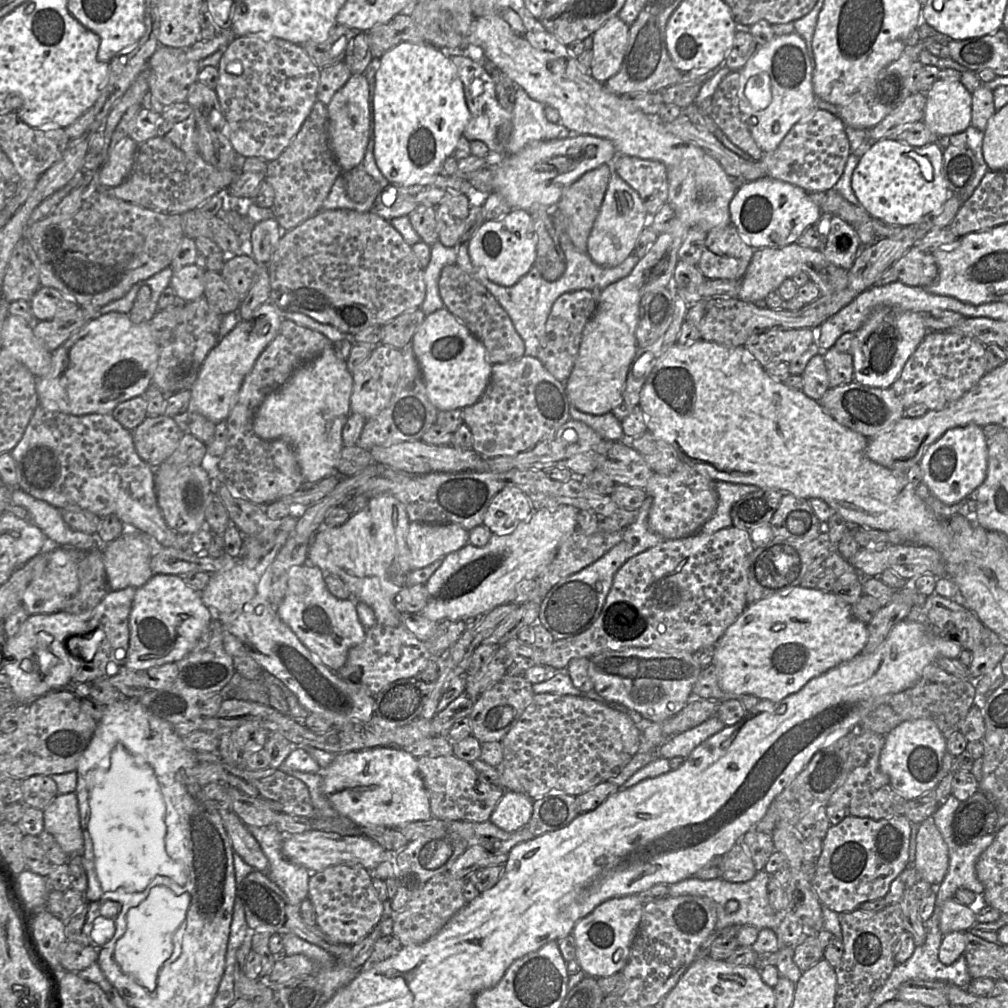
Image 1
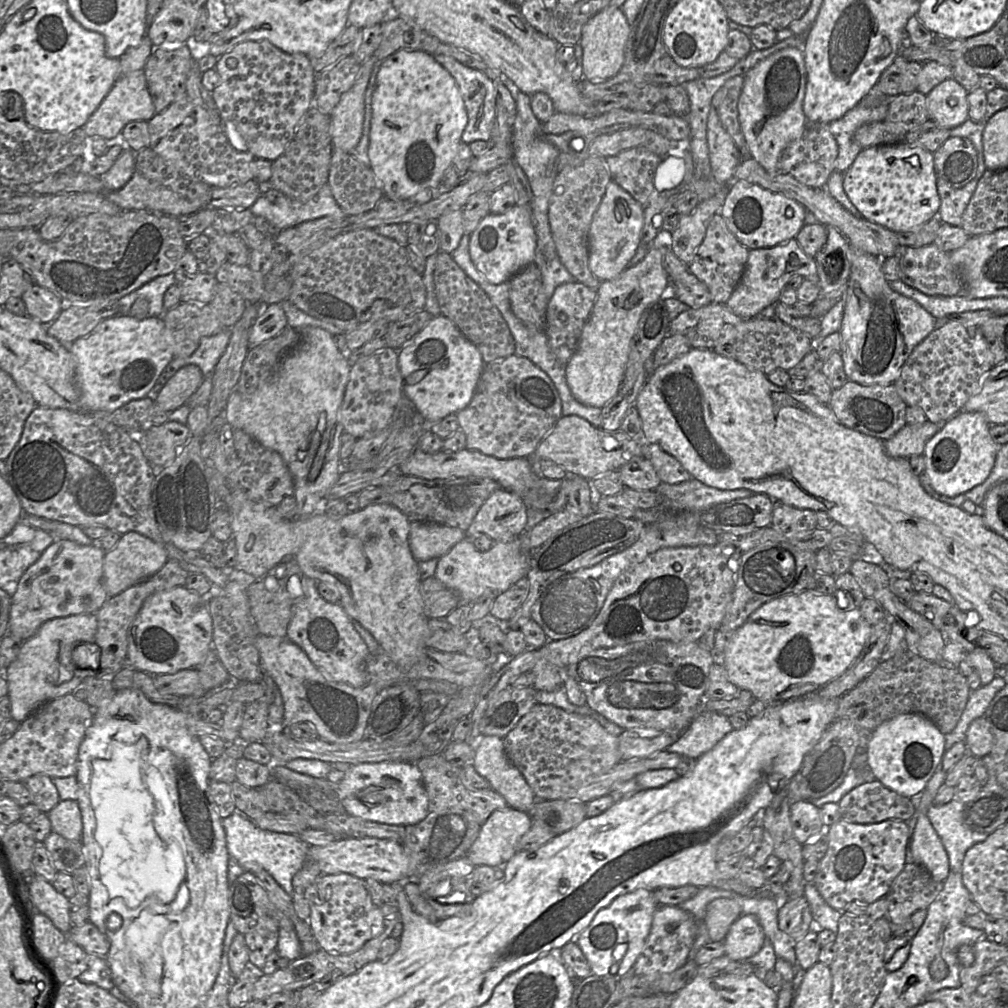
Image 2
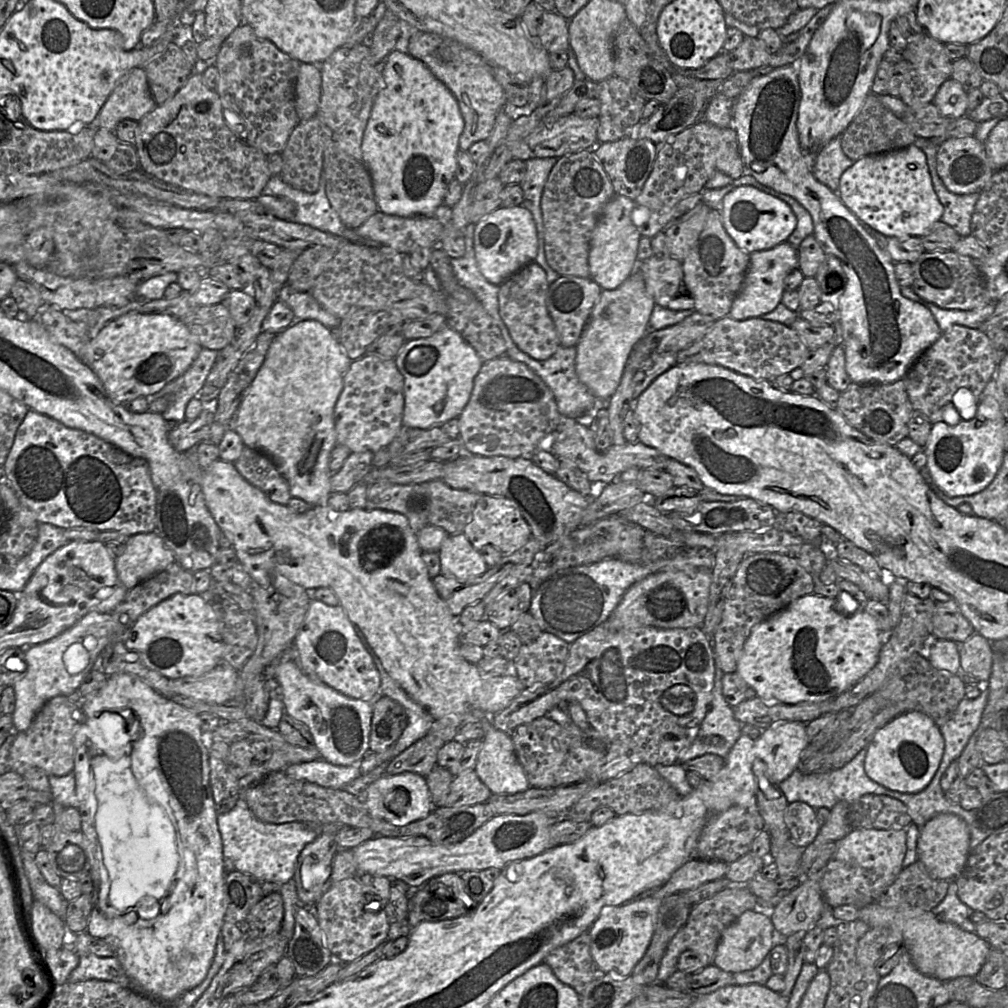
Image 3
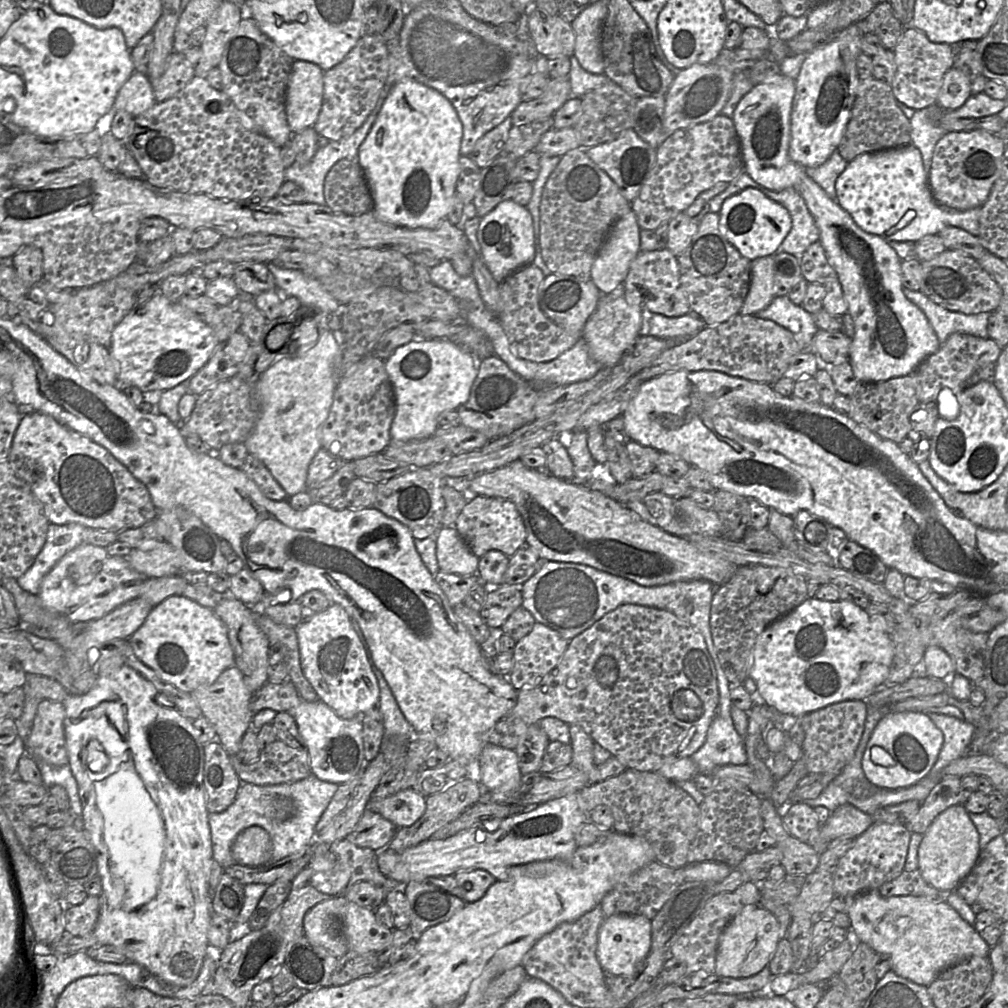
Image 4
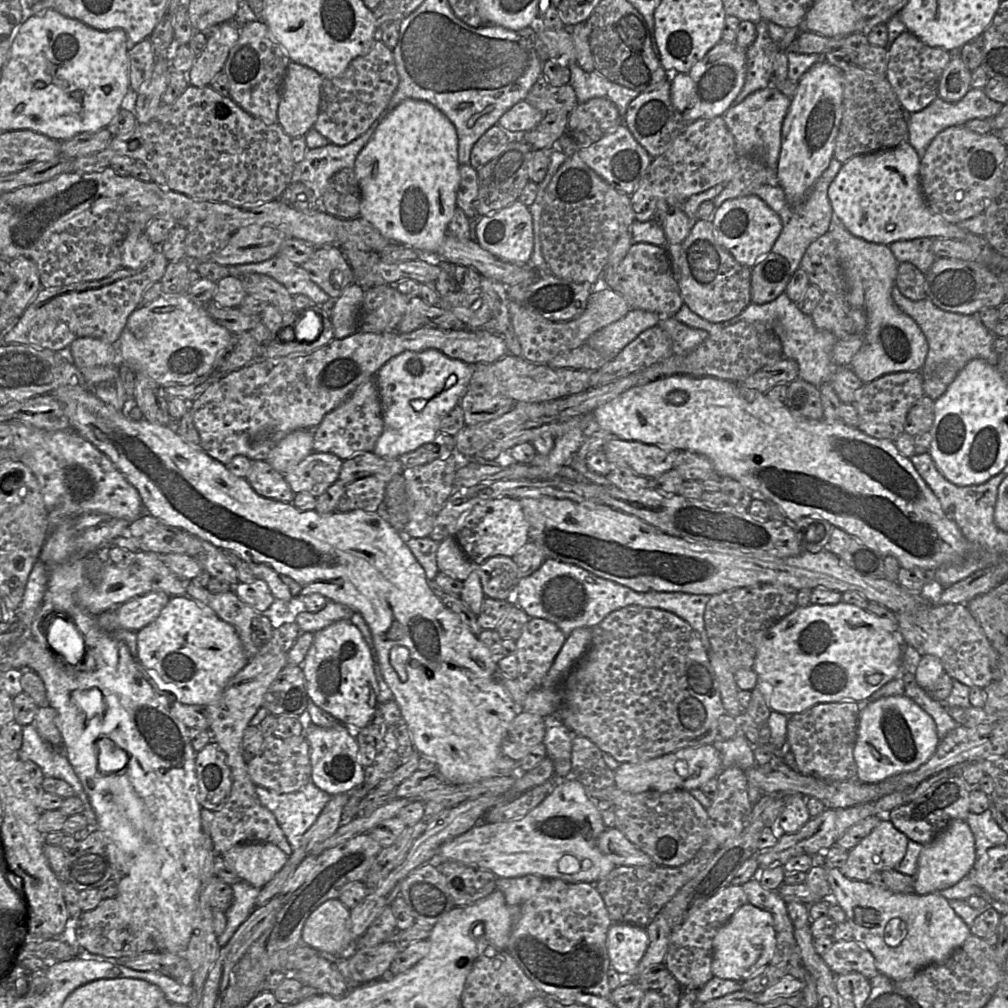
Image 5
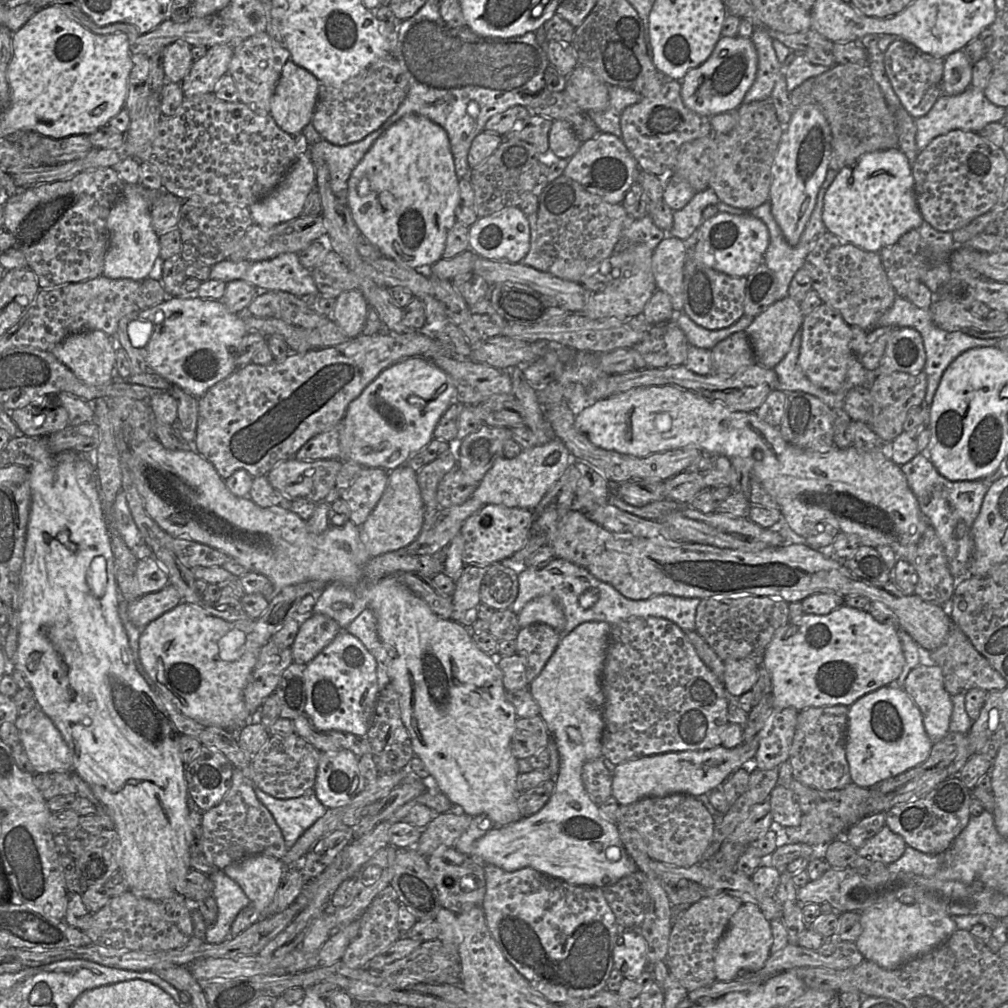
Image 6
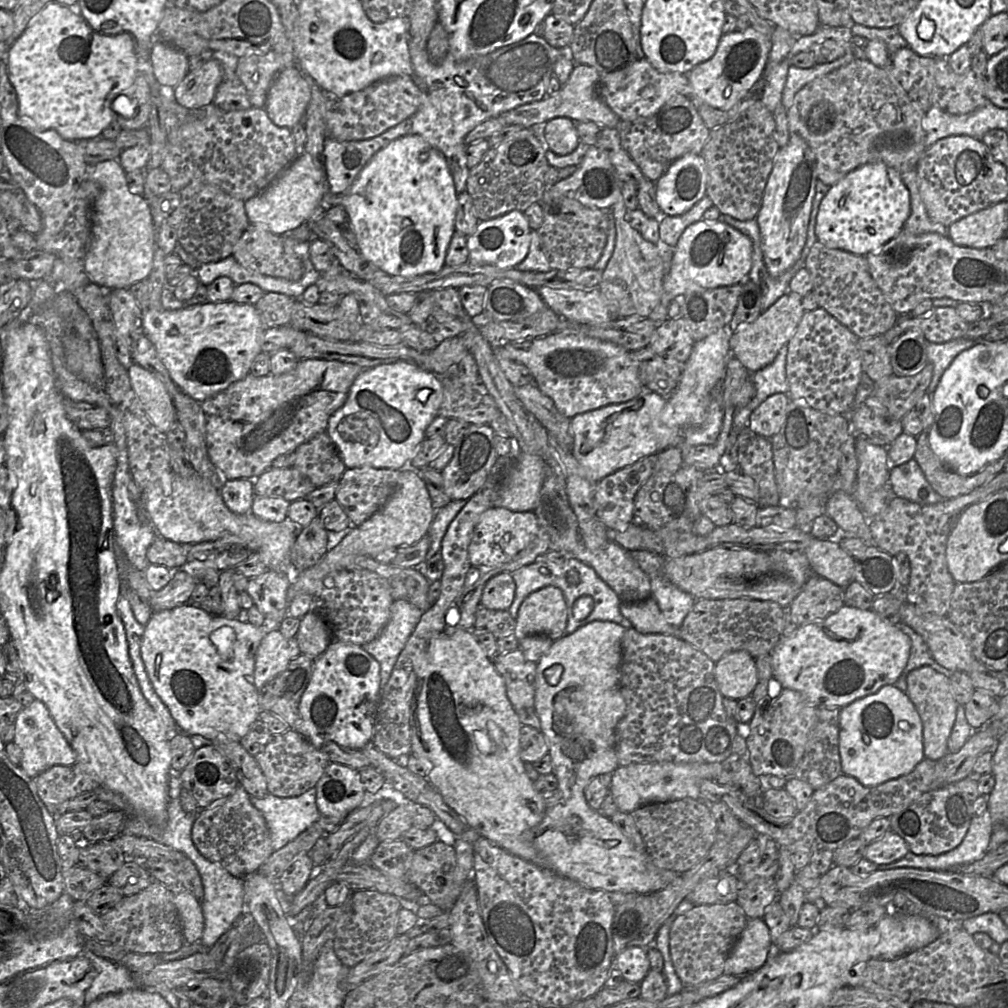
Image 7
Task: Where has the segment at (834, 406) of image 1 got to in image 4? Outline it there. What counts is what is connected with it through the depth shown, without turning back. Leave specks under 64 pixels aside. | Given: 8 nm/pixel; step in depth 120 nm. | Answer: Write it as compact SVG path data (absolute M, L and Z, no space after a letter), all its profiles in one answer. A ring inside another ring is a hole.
M911 374L886 381L860 383L858 389L850 396L850 402L848 416L851 419L881 438L899 444L908 435L910 417L919 403L915 377Z

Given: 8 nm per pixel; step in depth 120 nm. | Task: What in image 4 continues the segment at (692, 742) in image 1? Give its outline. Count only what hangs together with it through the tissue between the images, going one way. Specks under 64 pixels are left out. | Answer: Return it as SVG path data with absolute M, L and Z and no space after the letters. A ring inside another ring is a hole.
M714 660L719 690L719 705L717 713L708 729L704 744L690 756L701 774L713 776L714 771L723 765L743 765L747 763L744 739L738 734L731 717L732 701L730 698L730 682L728 681L720 660Z

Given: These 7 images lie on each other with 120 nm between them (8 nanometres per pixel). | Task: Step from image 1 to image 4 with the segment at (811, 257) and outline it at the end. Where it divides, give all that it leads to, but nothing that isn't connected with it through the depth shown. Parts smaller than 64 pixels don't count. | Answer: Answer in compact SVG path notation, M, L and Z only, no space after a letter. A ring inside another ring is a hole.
M774 255L764 256L750 262L750 285L739 311L742 316L756 315L775 298L773 294Z

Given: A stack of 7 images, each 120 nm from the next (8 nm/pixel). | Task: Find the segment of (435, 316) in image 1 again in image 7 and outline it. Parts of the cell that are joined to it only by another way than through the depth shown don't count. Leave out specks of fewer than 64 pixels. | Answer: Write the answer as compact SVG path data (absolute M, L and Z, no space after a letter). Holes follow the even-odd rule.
M406 361L364 369L354 380L345 403L329 418L326 433L334 442L346 468L371 466L405 470L425 437L428 425L439 416L443 385L432 372Z

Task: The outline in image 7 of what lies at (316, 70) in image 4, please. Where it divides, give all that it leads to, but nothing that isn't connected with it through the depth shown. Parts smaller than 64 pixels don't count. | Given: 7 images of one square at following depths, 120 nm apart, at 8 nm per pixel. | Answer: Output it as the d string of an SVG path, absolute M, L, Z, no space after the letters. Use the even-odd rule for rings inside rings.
M298 66L283 68L267 94L264 109L270 120L291 129L302 118L311 99L310 86Z

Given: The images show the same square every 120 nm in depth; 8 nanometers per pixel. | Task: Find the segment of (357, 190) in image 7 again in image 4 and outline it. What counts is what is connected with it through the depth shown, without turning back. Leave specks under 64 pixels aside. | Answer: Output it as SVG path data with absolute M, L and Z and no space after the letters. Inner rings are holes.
M412 79L396 83L358 150L376 218L410 229L434 229L446 219L456 192L461 139L462 123L445 96Z

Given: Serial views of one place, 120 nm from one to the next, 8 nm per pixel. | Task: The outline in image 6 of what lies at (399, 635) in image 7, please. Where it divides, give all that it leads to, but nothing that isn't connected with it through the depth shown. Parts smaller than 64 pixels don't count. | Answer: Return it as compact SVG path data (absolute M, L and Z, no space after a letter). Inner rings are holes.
M367 607L345 629L357 637L375 657L379 690L390 682L388 666L390 656L387 647L381 641L377 631L377 619L374 612Z

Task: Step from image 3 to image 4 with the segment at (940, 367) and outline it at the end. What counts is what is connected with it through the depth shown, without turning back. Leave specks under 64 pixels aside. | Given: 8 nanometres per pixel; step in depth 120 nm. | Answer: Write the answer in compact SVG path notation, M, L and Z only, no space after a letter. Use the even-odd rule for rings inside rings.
M961 332L951 334L913 373L919 403L938 404L938 395L943 388L950 389L955 396L960 395L966 387L967 380L980 368L996 363L1001 352L1002 348L990 338L980 338Z

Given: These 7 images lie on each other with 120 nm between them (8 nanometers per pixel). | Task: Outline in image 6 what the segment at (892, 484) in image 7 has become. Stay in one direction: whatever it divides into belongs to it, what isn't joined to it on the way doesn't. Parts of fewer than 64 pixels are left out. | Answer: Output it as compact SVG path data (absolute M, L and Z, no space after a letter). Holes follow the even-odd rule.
M919 453L910 462L900 466L919 507L929 524L935 529L945 551L951 574L962 579L968 574L973 553L972 526L983 499L993 482L989 479L952 482L936 470L926 453Z

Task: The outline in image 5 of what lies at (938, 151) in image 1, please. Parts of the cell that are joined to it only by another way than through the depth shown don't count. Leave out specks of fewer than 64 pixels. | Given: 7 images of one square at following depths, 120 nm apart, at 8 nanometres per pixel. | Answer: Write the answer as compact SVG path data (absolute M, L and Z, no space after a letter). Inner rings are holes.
M908 143L866 155L857 155L842 164L828 188L833 214L855 237L889 247L894 242L917 238L951 239L965 241L967 231L944 220L927 205L920 185L920 158Z

